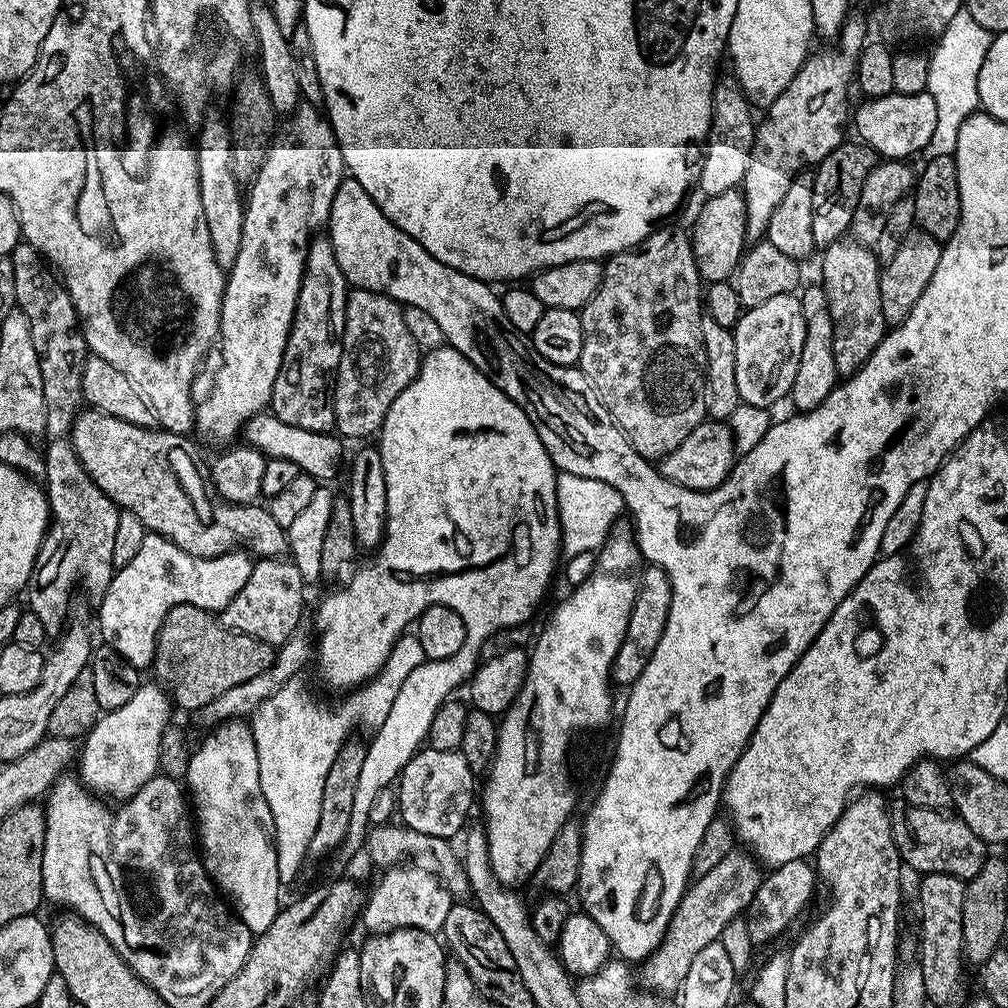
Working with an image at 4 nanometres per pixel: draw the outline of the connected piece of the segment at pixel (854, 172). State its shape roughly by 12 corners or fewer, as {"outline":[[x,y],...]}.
{"outline":[[845,142],[814,172],[814,242],[852,227],[862,182],[878,163]]}

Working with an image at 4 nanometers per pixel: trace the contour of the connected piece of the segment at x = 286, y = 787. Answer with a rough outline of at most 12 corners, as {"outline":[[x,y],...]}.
{"outline":[[396,639],[331,712],[299,682],[251,714],[278,870],[298,875],[352,727],[382,726],[425,663]]}

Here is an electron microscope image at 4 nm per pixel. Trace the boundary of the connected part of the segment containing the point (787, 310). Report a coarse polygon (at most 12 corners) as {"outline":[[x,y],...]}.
{"outline":[[799,295],[741,311],[734,371],[741,401],[771,409],[798,374]]}

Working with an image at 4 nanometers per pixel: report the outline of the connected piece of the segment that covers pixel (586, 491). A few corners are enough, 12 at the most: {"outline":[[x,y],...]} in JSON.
{"outline":[[560,472],[568,558],[603,548],[626,512],[610,482]]}

